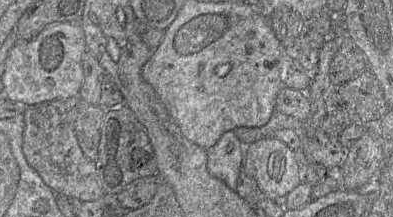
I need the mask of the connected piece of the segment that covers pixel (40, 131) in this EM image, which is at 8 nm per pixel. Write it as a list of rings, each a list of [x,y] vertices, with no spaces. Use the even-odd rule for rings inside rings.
[[[69,98],[27,106],[22,151],[28,164],[55,194],[68,199],[95,201],[104,195],[104,191],[95,163],[85,157],[78,144],[73,122],[75,105],[76,98]]]

